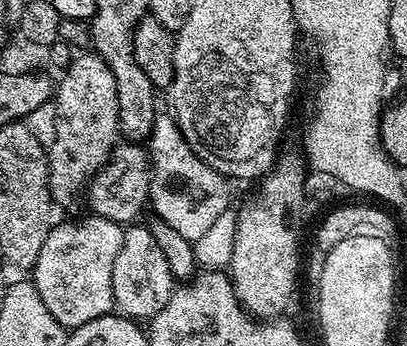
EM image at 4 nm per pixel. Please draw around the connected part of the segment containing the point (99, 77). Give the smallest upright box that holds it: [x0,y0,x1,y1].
[48,53,121,208]

